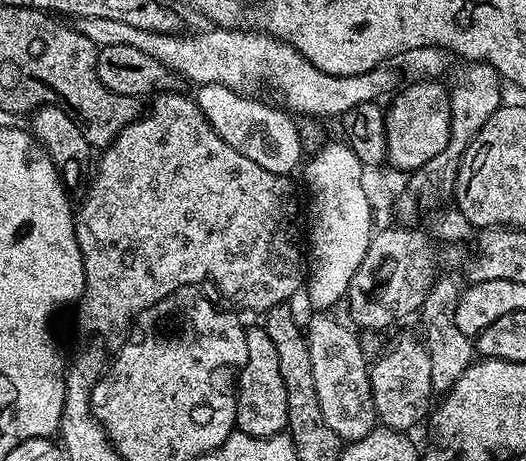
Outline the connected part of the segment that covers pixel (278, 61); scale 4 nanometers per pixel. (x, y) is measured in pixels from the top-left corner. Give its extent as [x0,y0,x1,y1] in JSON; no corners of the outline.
[74,17,449,118]

